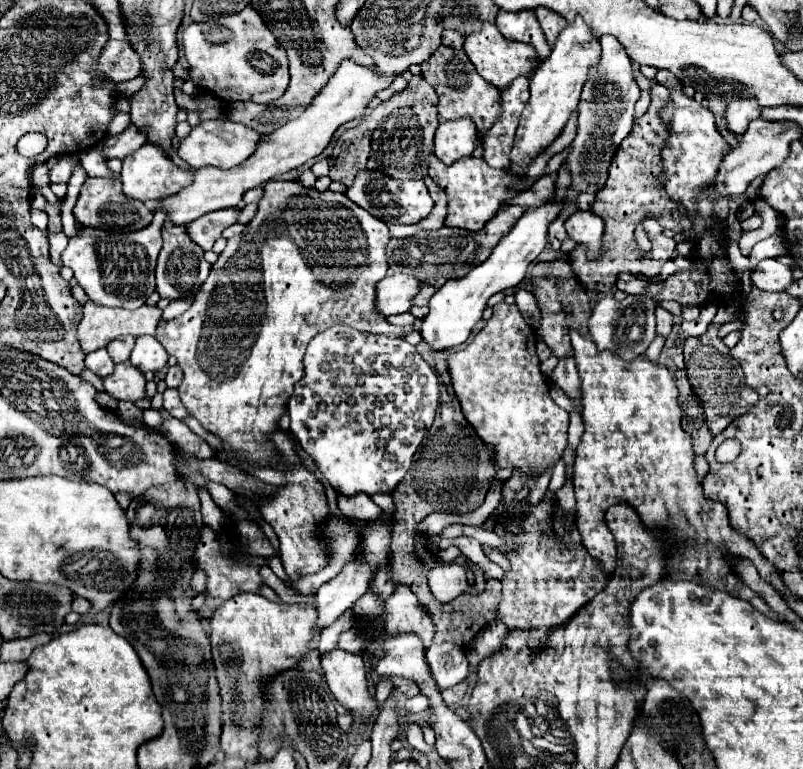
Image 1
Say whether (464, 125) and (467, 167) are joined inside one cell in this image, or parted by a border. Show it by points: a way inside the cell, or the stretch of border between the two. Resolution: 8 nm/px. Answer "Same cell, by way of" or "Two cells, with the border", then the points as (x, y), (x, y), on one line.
Two cells, with the border (433, 153), (440, 162), (448, 166), (455, 164), (456, 160), (472, 156)

